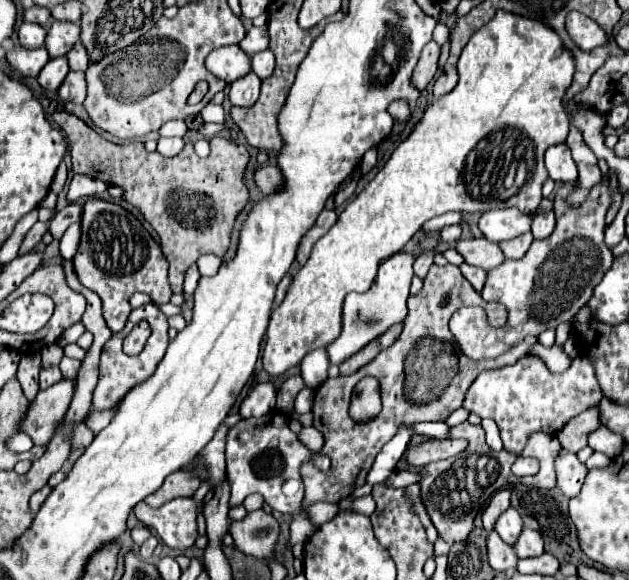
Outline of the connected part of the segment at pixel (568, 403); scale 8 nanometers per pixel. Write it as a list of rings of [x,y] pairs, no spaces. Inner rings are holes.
[[[523,356],[513,366],[503,366],[497,370],[485,370],[471,384],[463,408],[469,412],[491,418],[497,422],[505,450],[519,454],[529,438],[529,434],[541,430],[547,434],[557,434],[573,416],[583,410],[597,408],[603,398],[601,388],[595,378],[595,370],[587,356],[577,356],[571,368],[563,374],[553,374],[537,356]]]

